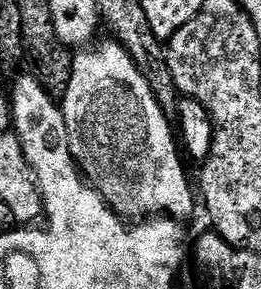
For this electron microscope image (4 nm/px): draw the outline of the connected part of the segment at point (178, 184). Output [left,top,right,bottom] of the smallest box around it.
[61,39,194,222]

